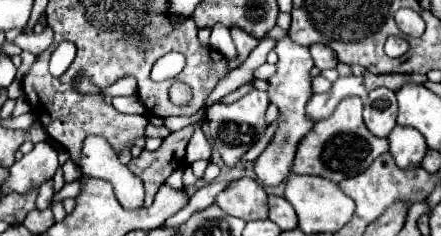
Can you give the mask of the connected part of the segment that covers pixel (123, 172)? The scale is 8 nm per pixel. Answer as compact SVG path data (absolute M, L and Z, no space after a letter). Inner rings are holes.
M90 135L83 144L83 156L79 168L83 174L101 178L113 184L115 198L127 210L141 208L143 204L143 182L125 164L119 162L111 145L100 136Z

